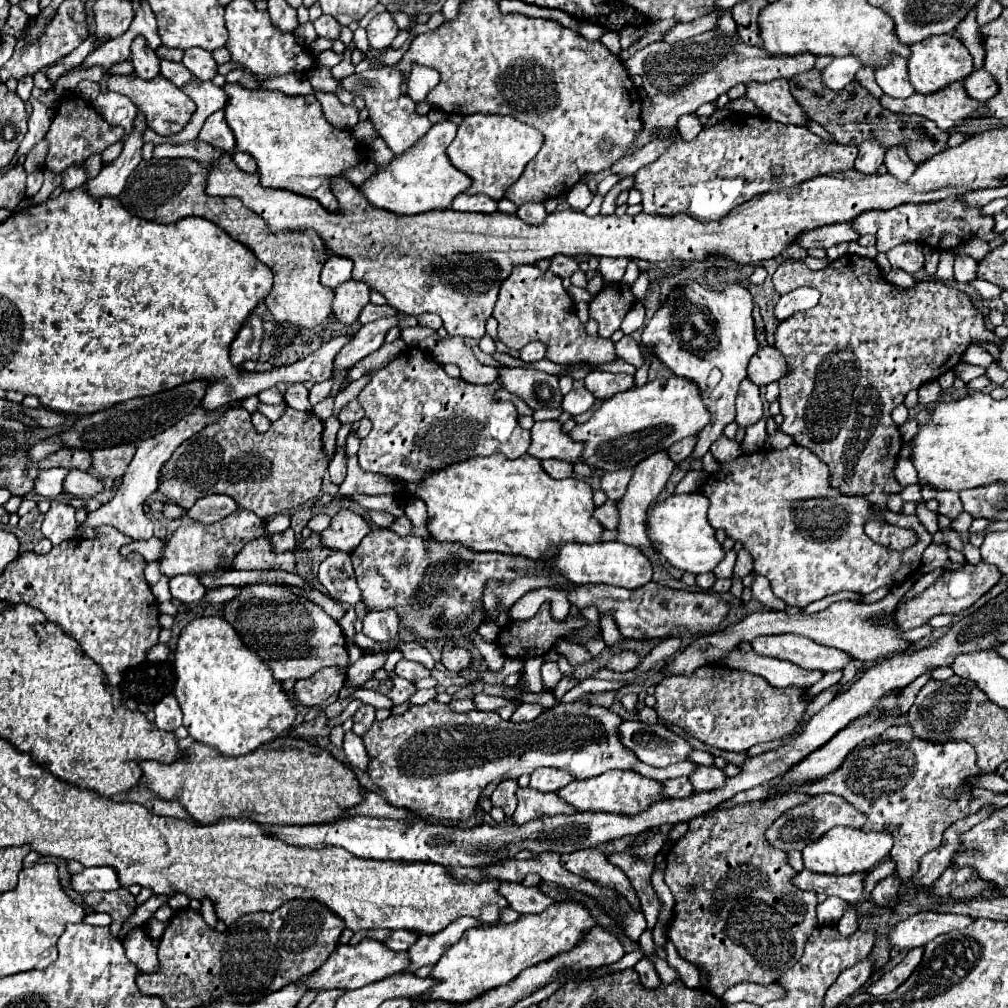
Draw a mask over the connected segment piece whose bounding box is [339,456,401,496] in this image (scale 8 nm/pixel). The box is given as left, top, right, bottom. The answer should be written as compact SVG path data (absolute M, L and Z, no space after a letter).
M347 456L347 478L339 486L339 494L341 496L351 496L355 492L369 494L369 496L375 496L375 494L399 496L401 486L391 482L387 476L363 472L357 464L357 456Z

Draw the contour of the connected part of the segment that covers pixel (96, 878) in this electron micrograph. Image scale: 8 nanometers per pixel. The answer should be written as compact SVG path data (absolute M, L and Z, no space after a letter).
M109 866L83 868L83 872L71 876L71 888L81 894L93 890L117 890L117 872Z

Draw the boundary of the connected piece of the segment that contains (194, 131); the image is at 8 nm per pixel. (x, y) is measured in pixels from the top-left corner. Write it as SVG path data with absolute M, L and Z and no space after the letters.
M197 82L197 86L185 86L185 92L197 104L195 114L193 114L187 126L181 132L167 137L153 134L153 130L147 128L145 130L145 140L151 140L153 144L181 143L194 140L197 138L205 120L213 112L225 108L225 104L229 100L227 92L219 86L215 86L213 82Z

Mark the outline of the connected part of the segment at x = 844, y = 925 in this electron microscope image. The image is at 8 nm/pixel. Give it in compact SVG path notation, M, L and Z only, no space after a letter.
M853 906L845 908L845 912L843 912L841 920L837 922L837 928L839 928L839 932L841 932L841 934L845 934L845 936L853 934L853 932L859 928L859 922L857 922L857 910L855 910Z

